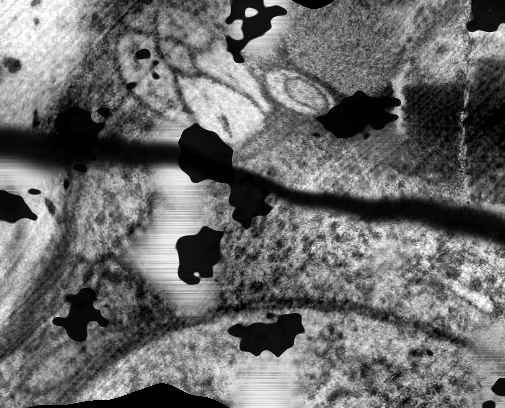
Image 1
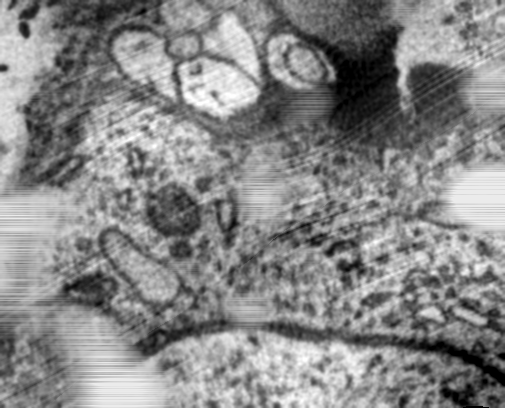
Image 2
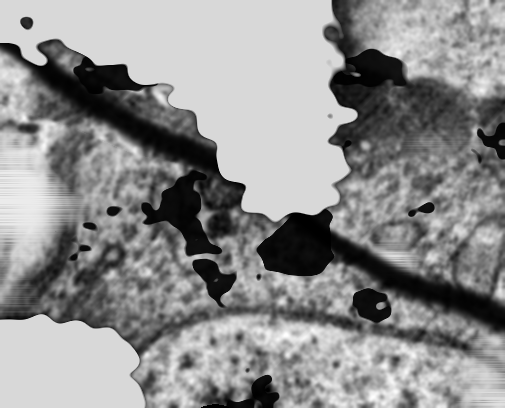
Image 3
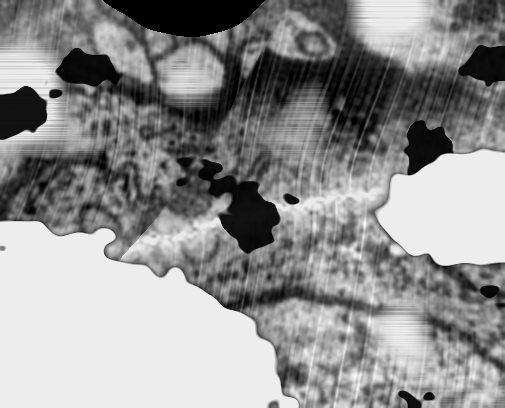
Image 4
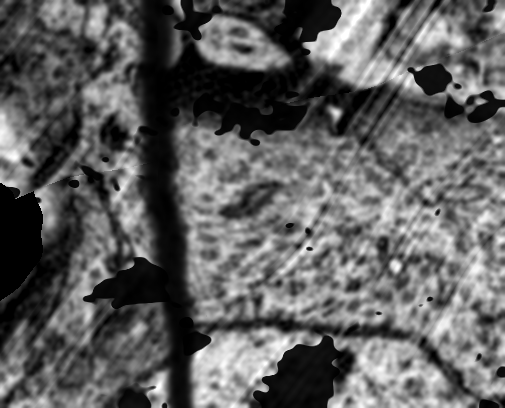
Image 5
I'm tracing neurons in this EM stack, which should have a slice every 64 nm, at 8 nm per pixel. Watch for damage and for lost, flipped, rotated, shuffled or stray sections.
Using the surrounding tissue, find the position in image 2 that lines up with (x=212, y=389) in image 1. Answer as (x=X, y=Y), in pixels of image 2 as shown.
(x=216, y=405)

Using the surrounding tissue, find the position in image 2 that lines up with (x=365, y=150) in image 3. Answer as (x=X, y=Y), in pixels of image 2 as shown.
(x=379, y=153)

